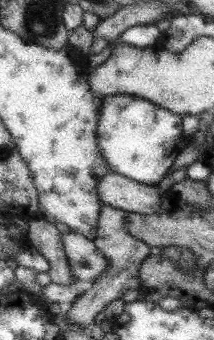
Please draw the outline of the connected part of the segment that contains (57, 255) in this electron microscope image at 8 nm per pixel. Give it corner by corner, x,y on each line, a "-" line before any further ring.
44,218
28,219
25,242
39,252
49,266
46,272
50,283
68,285
72,280
67,256
61,244
61,233
54,227
51,221

